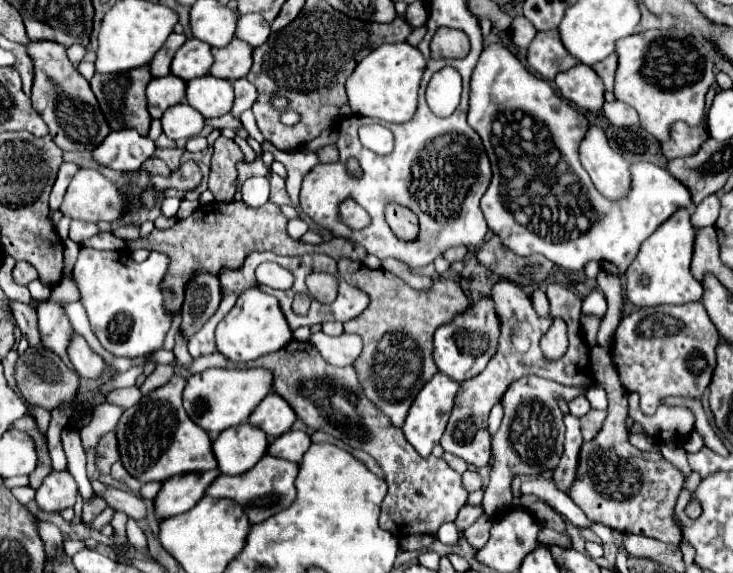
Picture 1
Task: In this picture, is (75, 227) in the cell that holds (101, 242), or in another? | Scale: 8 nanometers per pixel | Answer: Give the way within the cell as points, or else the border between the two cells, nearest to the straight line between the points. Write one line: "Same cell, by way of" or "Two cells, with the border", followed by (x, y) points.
Two cells, with the border (79, 244), (82, 243), (82, 241), (91, 239), (92, 237), (99, 235), (100, 232)

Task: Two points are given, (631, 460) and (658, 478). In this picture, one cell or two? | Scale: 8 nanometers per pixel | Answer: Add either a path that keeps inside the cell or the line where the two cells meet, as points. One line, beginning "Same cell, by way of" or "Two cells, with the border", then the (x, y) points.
Same cell, by way of (644, 471)

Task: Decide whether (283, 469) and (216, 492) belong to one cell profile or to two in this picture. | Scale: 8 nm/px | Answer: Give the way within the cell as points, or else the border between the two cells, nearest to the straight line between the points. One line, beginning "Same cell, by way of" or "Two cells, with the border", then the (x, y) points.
Same cell, by way of (249, 482)

